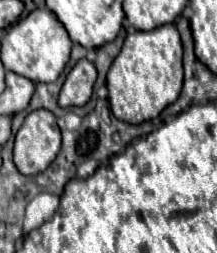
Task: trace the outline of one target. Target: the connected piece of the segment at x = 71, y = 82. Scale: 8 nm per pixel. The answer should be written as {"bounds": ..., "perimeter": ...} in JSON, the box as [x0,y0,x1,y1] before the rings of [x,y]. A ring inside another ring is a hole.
{"bounds":[59,59,97,109],"perimeter":[[[81,59],[67,75],[63,87],[61,87],[61,95],[59,95],[59,105],[63,109],[67,107],[81,107],[91,99],[93,93],[93,85],[97,79],[97,69],[91,61]]]}

